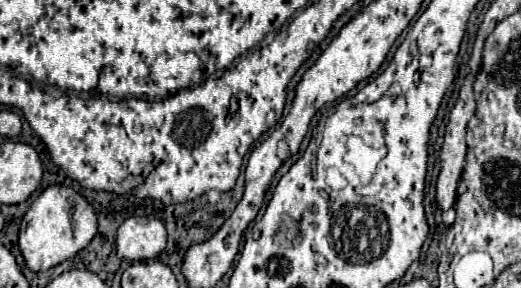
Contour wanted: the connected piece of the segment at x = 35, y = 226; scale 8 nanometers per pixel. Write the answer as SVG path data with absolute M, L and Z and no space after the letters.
M50 185L30 205L20 225L20 251L30 271L48 271L82 251L96 235L98 221L92 205L70 185Z

